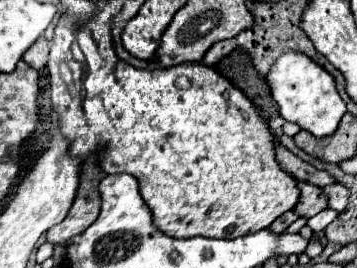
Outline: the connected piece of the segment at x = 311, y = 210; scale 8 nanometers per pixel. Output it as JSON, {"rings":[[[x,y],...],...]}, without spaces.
{"rings":[[[298,180],[296,186],[300,190],[298,204],[294,206],[294,212],[298,216],[312,218],[314,214],[318,214],[320,210],[324,210],[328,206],[328,200],[326,200],[326,196],[322,194],[322,190],[318,186],[314,186],[310,182],[302,182],[302,180]]]}

